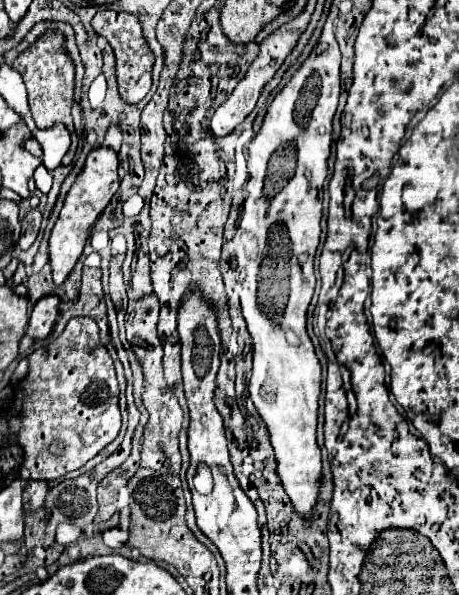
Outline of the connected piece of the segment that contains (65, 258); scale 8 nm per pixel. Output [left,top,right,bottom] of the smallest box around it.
[49,146,119,284]

